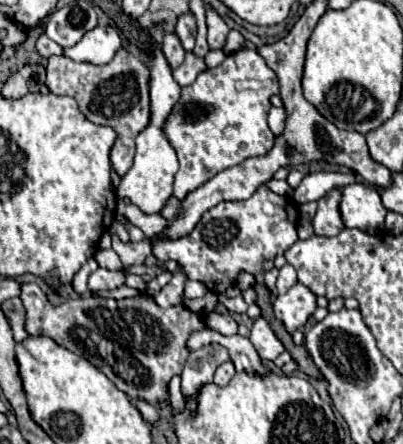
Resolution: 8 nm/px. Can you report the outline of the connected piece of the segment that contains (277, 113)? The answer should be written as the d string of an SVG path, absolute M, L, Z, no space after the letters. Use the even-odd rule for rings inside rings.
M271 108L269 110L269 128L273 134L281 134L285 128L285 110L283 108Z

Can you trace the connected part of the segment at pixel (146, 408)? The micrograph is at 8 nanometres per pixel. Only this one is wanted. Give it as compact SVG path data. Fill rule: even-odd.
M133 400L133 404L139 408L139 412L141 412L141 416L149 422L149 424L157 424L159 422L159 410L155 408L155 406L151 406L151 404L147 404L147 402L143 402L143 400Z

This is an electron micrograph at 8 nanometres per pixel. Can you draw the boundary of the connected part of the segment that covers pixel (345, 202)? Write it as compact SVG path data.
M349 184L341 188L339 212L347 228L357 228L367 234L383 232L387 208L381 202L379 190L369 184Z

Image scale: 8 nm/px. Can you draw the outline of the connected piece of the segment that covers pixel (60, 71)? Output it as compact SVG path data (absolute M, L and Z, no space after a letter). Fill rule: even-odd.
M121 48L115 58L105 66L93 66L87 62L73 62L65 56L51 56L47 62L47 88L55 96L71 96L77 100L81 114L99 126L111 126L117 132L117 140L111 148L111 168L117 174L125 174L131 168L135 154L135 138L149 122L149 70L131 52Z

